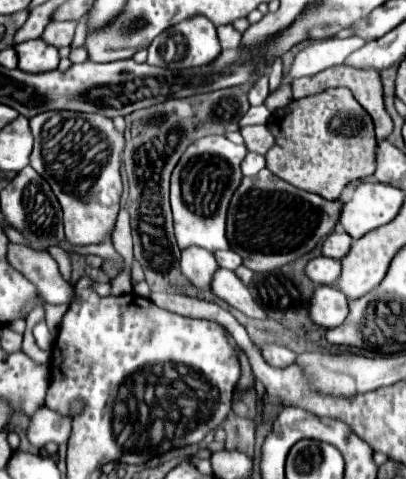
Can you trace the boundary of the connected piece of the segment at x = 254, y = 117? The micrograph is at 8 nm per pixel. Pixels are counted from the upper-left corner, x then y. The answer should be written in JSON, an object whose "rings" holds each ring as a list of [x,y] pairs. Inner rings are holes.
{"rings":[[[258,105],[258,107],[250,107],[248,113],[238,121],[240,127],[246,127],[246,125],[258,125],[258,123],[266,123],[270,117],[270,111],[264,107],[264,105]]]}

